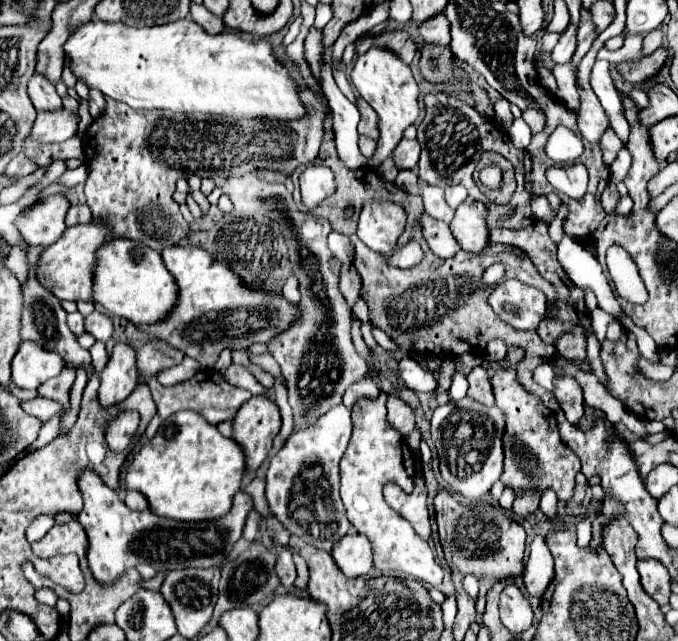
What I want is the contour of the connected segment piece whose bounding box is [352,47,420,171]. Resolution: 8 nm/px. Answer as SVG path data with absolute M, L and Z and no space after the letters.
M372 47L366 55L360 55L352 69L352 83L358 89L360 97L376 111L378 115L378 147L370 161L370 167L378 171L384 159L388 159L394 151L394 147L400 143L402 133L406 127L410 127L418 117L418 85L412 77L412 71L406 63L402 63L398 57L394 57L392 51Z

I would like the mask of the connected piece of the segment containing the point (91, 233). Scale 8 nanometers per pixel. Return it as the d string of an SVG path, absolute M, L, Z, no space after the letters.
M94 223L88 225L76 225L62 233L62 237L46 247L36 263L36 275L38 283L46 287L52 295L56 295L60 301L90 301L92 291L92 277L94 277L94 265L96 265L96 249L110 239L110 233L104 227L98 227Z

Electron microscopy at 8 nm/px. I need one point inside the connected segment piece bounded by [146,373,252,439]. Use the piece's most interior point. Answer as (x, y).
(216, 402)

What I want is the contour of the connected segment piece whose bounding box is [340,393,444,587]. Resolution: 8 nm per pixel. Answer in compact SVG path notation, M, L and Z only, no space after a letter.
M380 393L380 397L374 401L362 399L352 409L354 431L348 449L340 461L340 497L344 501L352 527L360 535L366 535L366 539L370 539L374 551L374 567L378 571L406 573L438 587L442 583L444 572L438 563L434 563L432 549L424 539L420 539L414 527L400 513L390 509L390 505L382 497L382 489L386 483L396 483L410 493L416 477L416 463L410 447L386 419L386 397L386 393Z

